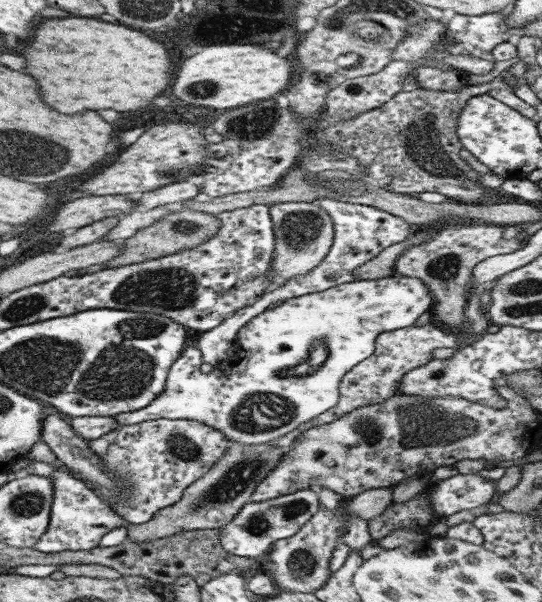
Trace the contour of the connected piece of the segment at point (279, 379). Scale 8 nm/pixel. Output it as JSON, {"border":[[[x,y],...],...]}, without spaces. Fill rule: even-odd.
{"border":[[[396,275],[344,283],[327,291],[288,299],[242,326],[237,336],[238,352],[228,357],[228,361],[220,362],[210,373],[200,372],[197,347],[186,347],[169,369],[164,391],[148,407],[116,415],[116,421],[131,426],[156,419],[190,419],[205,423],[221,431],[226,439],[242,445],[275,441],[338,403],[342,376],[374,353],[379,334],[412,326],[423,313],[431,311],[433,305],[432,293],[422,281]]]}

